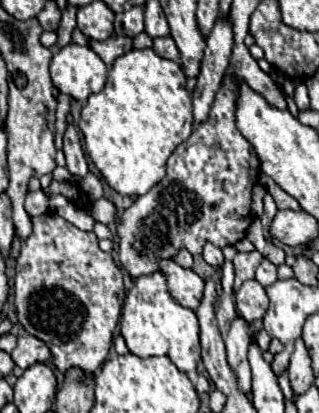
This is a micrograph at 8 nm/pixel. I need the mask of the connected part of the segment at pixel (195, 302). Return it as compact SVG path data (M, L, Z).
M166 262L162 270L166 272L166 282L168 282L168 290L172 298L180 306L196 310L204 296L204 280L196 272L184 270L176 262Z

